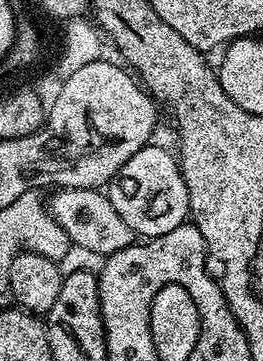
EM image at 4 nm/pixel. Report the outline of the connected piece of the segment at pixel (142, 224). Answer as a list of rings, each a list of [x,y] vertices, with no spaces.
[[[152,142],[133,154],[121,170],[105,185],[105,195],[122,221],[135,231],[136,237],[150,238],[177,230],[191,210],[183,172],[174,151],[166,152]]]

